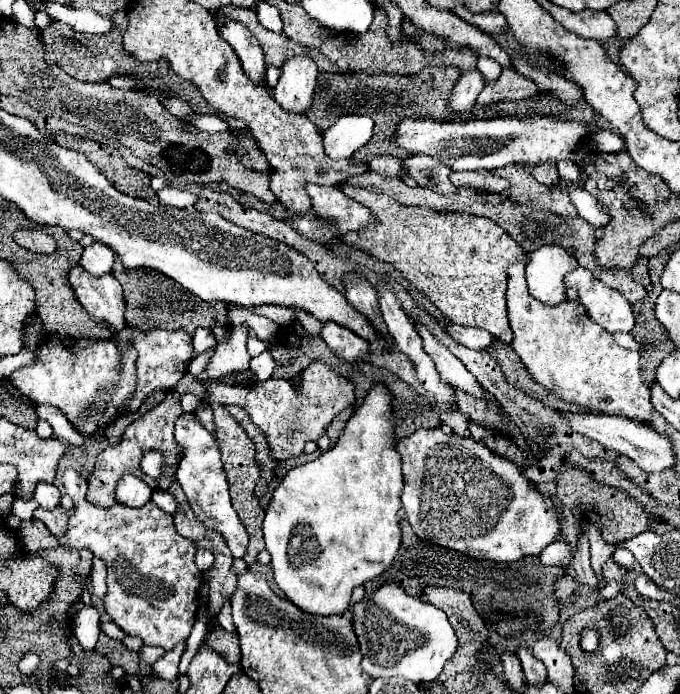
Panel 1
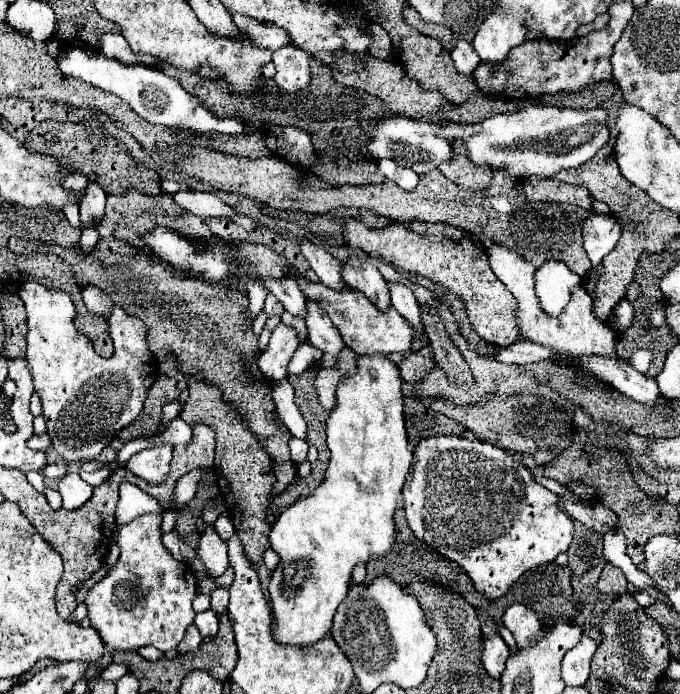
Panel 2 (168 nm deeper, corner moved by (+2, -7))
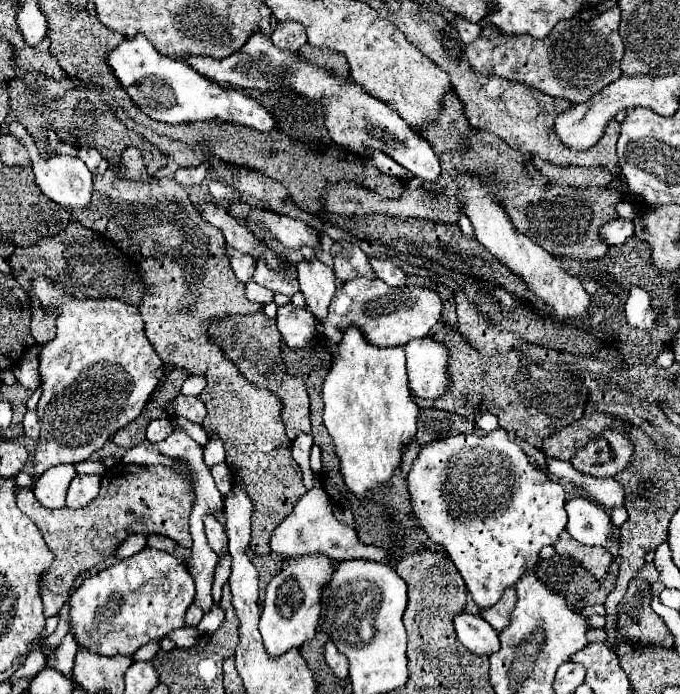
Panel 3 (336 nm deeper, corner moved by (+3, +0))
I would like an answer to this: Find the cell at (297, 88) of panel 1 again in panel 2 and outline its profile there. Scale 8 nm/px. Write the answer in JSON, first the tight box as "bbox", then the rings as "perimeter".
{"bbox":[272,44,312,92],"perimeter":[[[288,44],[276,50],[272,62],[278,70],[274,76],[274,82],[282,92],[298,92],[310,84],[312,80],[310,54],[306,54],[298,46]]]}

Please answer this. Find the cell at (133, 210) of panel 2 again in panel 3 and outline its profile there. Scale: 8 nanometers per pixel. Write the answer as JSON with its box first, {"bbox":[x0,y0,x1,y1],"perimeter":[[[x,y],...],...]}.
{"bbox":[73,147,307,555],"perimeter":[[[127,147],[121,155],[119,165],[111,165],[105,173],[93,173],[93,195],[91,203],[85,209],[73,209],[73,219],[83,223],[85,227],[97,231],[101,237],[109,239],[123,255],[133,259],[141,273],[143,273],[143,295],[141,303],[137,305],[143,321],[145,321],[145,335],[149,343],[155,347],[159,357],[179,369],[187,369],[191,375],[205,375],[207,377],[207,393],[201,393],[199,399],[207,405],[207,417],[203,421],[203,429],[211,433],[219,433],[225,443],[227,459],[225,463],[231,469],[233,481],[243,485],[253,501],[253,537],[251,549],[255,555],[269,555],[269,539],[275,527],[291,513],[293,505],[301,499],[307,491],[301,481],[301,467],[295,465],[291,457],[291,439],[285,435],[285,427],[281,421],[281,399],[273,395],[269,389],[259,389],[249,383],[235,365],[225,357],[223,349],[209,337],[207,325],[209,319],[223,319],[229,315],[249,315],[263,311],[263,305],[251,303],[245,297],[245,283],[237,281],[231,271],[231,265],[225,257],[225,237],[223,233],[201,221],[197,217],[197,209],[187,197],[187,191],[171,177],[155,179],[147,173],[143,163],[141,151],[135,147]]]}

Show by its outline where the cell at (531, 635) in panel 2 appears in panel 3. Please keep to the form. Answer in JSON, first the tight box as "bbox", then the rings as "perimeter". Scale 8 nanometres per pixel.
{"bbox":[479,587,517,631],"perimeter":[[[507,587],[503,597],[489,609],[481,609],[479,615],[495,629],[495,631],[501,631],[509,625],[511,621],[511,613],[513,613],[513,605],[517,601],[517,593],[515,593],[515,587]]]}

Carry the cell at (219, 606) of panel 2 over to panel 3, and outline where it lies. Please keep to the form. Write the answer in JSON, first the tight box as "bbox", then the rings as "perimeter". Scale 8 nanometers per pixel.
{"bbox":[21,461,193,615],"perimeter":[[[179,461],[183,473],[169,467],[143,467],[117,463],[103,473],[101,491],[83,509],[47,509],[43,507],[31,489],[21,489],[21,511],[39,527],[45,543],[55,553],[49,569],[39,579],[39,593],[43,599],[43,615],[57,615],[63,603],[69,599],[71,587],[79,575],[99,565],[103,559],[117,553],[119,545],[133,533],[141,535],[165,535],[177,541],[181,547],[191,547],[189,513],[193,507],[193,481],[189,467]]]}

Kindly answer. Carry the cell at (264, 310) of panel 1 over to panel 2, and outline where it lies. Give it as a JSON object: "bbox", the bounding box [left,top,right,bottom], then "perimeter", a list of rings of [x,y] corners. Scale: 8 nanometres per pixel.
{"bbox":[264,294,284,316],"perimeter":[[[268,294],[266,304],[264,304],[264,312],[266,312],[266,316],[282,316],[284,308],[282,308],[282,304],[278,302],[278,298],[276,298],[276,296]]]}

